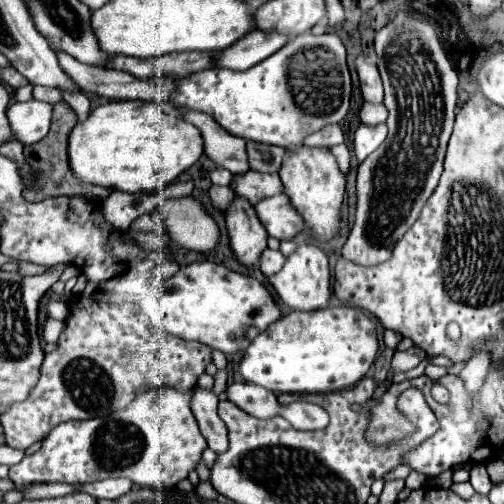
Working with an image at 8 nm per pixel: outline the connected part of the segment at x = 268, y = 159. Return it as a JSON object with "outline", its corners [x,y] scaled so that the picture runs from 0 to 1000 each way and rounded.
{"outline":[[[490,282],[490,310],[494,310],[494,333],[510,341],[550,341],[558,333],[565,294],[542,290],[542,286],[514,286],[514,282]]]}

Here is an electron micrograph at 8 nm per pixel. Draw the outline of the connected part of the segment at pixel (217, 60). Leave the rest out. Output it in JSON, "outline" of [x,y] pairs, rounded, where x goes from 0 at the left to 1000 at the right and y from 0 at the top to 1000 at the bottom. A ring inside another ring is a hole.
{"outline":[[[502,60],[494,63],[494,71],[486,71],[486,79],[470,79],[462,95],[446,95],[446,103],[423,107],[423,131],[454,139],[490,139],[526,119],[530,111],[546,107],[569,79],[573,71],[550,63],[526,67],[518,60]]]}

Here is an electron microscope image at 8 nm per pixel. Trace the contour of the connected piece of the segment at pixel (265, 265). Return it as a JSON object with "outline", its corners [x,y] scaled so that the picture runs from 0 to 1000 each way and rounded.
{"outline":[[[526,492],[526,500],[518,504],[518,516],[514,516],[514,532],[526,548],[554,540],[562,532],[562,524],[565,524],[565,508],[554,496],[538,496],[538,492]]]}

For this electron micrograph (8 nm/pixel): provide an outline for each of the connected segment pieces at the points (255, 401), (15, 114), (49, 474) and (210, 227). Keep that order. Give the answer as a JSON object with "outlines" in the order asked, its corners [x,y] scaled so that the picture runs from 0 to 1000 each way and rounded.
{"outlines":[[[[466,758],[450,766],[450,790],[506,829],[550,825],[550,810],[558,806],[542,778],[494,758]]],[[[69,194],[58,202],[30,202],[14,218],[26,266],[50,290],[77,282],[97,262],[101,226],[105,226],[105,206]]],[[[300,770],[296,778],[280,778],[248,813],[220,817],[208,829],[181,829],[181,833],[153,833],[153,837],[121,837],[101,853],[101,861],[85,873],[77,897],[65,905],[50,905],[38,921],[22,925],[18,948],[34,964],[50,960],[97,960],[97,956],[129,956],[129,960],[177,960],[188,952],[208,948],[256,948],[272,964],[288,968],[343,968],[359,952],[375,944],[379,933],[391,929],[399,917],[399,901],[411,889],[407,869],[391,849],[391,833],[379,817],[375,794],[383,790],[379,778],[359,778],[347,770]]],[[[383,389],[327,397],[308,417],[308,429],[327,448],[335,472],[367,496],[423,500],[435,488],[438,460],[427,433]]]]}

